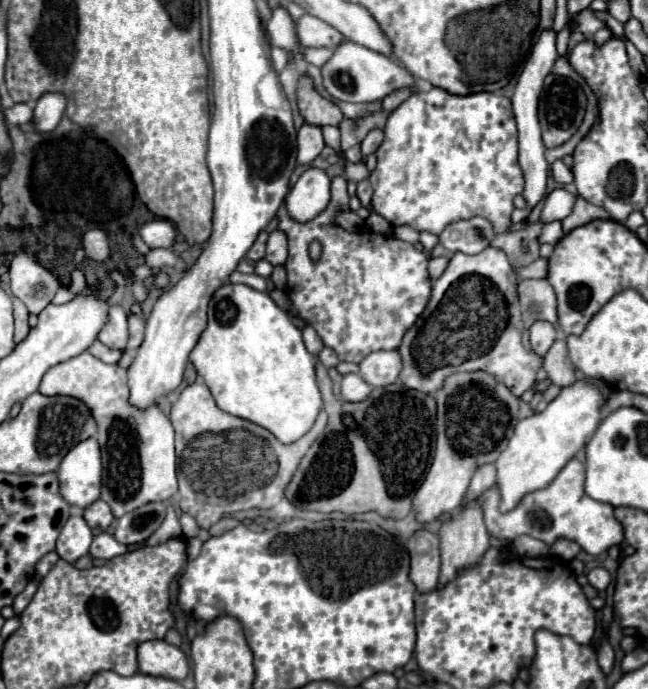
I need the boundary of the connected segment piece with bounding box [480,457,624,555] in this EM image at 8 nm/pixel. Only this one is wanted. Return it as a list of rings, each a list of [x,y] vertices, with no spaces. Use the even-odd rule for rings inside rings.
[[[576,457],[564,465],[564,469],[546,489],[526,495],[522,503],[510,513],[500,513],[498,501],[500,495],[496,487],[490,487],[480,495],[488,533],[498,539],[516,539],[518,535],[530,535],[552,545],[556,539],[564,537],[576,541],[590,555],[600,555],[608,551],[612,545],[620,545],[624,539],[624,529],[612,515],[614,507],[608,503],[594,501],[584,493],[584,465]]]

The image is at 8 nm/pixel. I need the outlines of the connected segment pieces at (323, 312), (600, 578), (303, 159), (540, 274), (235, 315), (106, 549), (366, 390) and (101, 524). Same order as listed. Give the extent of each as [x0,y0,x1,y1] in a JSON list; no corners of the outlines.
[[280,177,432,363],[588,567,612,591],[298,125,324,165],[518,257,548,279],[190,283,322,445],[90,533,128,559],[342,373,372,401],[84,499,114,531]]

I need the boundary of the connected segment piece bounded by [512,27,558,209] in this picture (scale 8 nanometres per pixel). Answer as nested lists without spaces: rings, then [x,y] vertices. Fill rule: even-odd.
[[[544,29],[538,35],[538,41],[532,47],[532,53],[518,77],[518,83],[514,87],[514,95],[512,95],[512,105],[514,105],[514,117],[518,123],[518,147],[520,147],[520,167],[524,171],[524,193],[522,197],[528,203],[528,209],[534,209],[538,205],[540,199],[544,199],[546,195],[546,181],[548,181],[548,163],[544,159],[544,143],[540,137],[540,125],[538,125],[538,97],[542,91],[542,81],[544,77],[550,73],[550,69],[554,67],[554,61],[558,57],[556,51],[556,31]]]

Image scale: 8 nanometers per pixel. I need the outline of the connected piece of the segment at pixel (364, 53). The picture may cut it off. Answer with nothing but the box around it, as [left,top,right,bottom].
[322,41,418,103]

